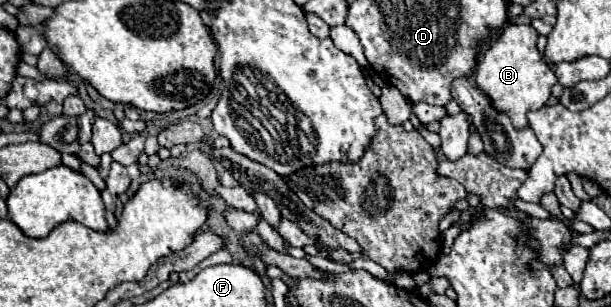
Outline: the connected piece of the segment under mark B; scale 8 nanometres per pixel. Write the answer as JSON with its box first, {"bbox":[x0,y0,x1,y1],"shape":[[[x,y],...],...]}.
{"bbox":[473,23,557,129],"shape":[[[509,23],[481,57],[473,77],[475,87],[485,93],[491,107],[499,113],[507,113],[515,129],[527,127],[527,111],[541,109],[551,95],[551,87],[557,83],[557,77],[541,59],[535,41],[537,31],[531,25]]]}

